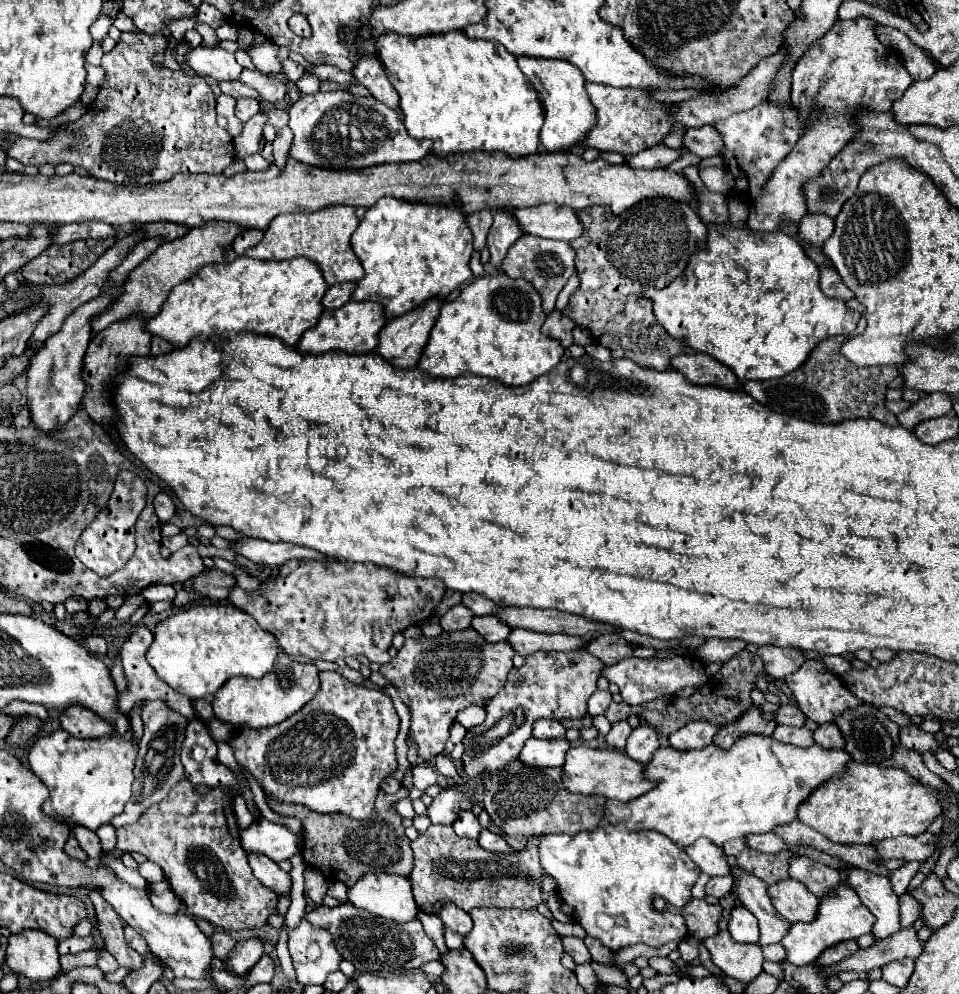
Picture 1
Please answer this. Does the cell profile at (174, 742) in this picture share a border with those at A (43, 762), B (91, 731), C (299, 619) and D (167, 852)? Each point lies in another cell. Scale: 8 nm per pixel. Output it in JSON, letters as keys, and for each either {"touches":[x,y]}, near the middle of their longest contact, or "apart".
{"A":{"touches":[131,787]},"B":"apart","C":"apart","D":{"touches":[152,804]}}

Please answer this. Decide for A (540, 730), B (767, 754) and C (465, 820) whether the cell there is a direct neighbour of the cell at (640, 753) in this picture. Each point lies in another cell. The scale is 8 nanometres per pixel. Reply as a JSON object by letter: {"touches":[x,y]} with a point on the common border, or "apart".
{"A":"apart","B":{"touches":[652,755]},"C":"apart"}

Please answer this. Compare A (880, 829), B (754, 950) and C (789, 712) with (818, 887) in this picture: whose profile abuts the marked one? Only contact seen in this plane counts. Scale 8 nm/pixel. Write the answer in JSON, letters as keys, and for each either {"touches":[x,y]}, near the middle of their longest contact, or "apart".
{"A":"apart","B":"apart","C":"apart"}

